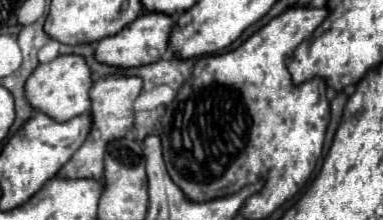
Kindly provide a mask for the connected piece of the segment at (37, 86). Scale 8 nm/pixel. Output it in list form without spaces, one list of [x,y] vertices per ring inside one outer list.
[[[69,54],[69,56],[57,56],[55,60],[47,64],[39,64],[29,76],[25,84],[25,92],[29,92],[29,104],[37,108],[39,112],[45,112],[47,116],[57,116],[57,120],[71,120],[73,116],[81,116],[85,112],[91,112],[91,68],[85,62],[83,56]]]

